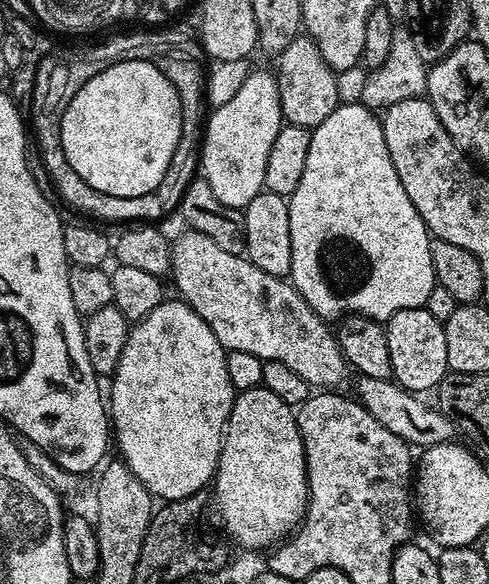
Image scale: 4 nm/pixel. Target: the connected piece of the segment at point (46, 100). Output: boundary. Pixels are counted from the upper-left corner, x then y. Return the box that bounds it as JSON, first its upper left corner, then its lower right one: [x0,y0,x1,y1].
[30,43,188,224]

